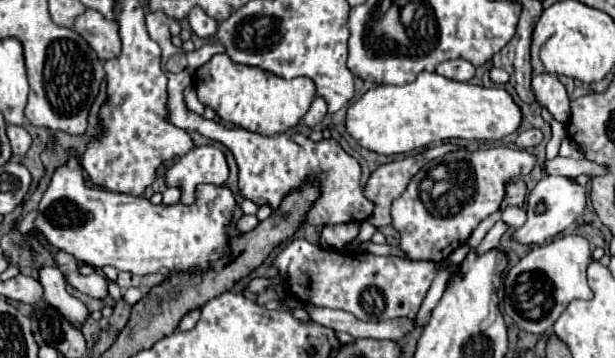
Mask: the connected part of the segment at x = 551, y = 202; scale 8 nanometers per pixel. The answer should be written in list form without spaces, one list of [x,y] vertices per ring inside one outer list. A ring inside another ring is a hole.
[[[547,175],[543,177],[535,189],[527,197],[527,223],[515,231],[515,239],[525,245],[541,245],[551,237],[557,237],[561,231],[577,223],[587,207],[587,189],[579,185],[575,179],[563,175]]]

